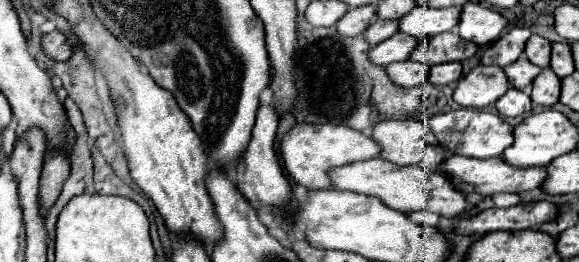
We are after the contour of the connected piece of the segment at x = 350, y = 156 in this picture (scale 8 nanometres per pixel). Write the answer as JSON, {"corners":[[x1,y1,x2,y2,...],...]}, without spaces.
{"corners":[[296,124,292,126,286,136,280,142,280,154,284,160,284,168,288,174,308,190,322,190,332,188,330,178,326,178,326,172,334,166,352,164,358,160,370,160,380,156,380,148,374,142,374,138,364,136,364,132,358,132,350,126,342,124]]}

